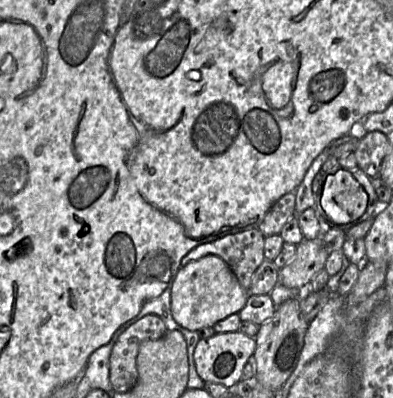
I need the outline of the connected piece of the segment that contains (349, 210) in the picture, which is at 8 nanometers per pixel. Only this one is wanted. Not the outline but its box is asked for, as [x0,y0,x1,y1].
[320,168,368,231]

